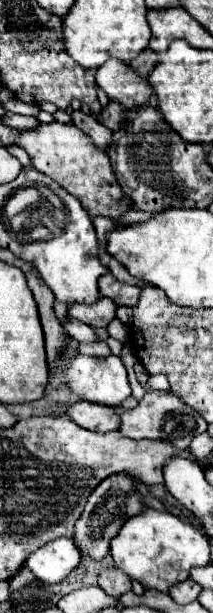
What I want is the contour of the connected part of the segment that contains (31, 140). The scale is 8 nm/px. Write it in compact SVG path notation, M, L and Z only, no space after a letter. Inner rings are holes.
M52 122L52 124L40 124L36 130L22 130L18 146L28 152L28 156L32 158L32 166L38 172L56 180L72 196L78 196L80 204L92 218L106 216L118 220L122 214L134 210L130 206L130 200L122 194L122 188L118 188L108 156L100 152L90 142L90 138L82 134L82 130L78 130L74 124Z

